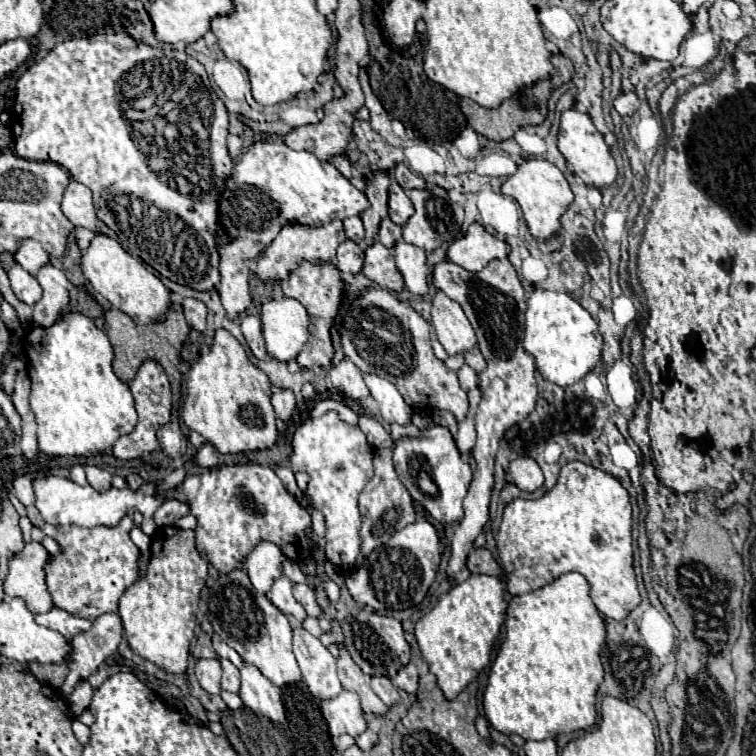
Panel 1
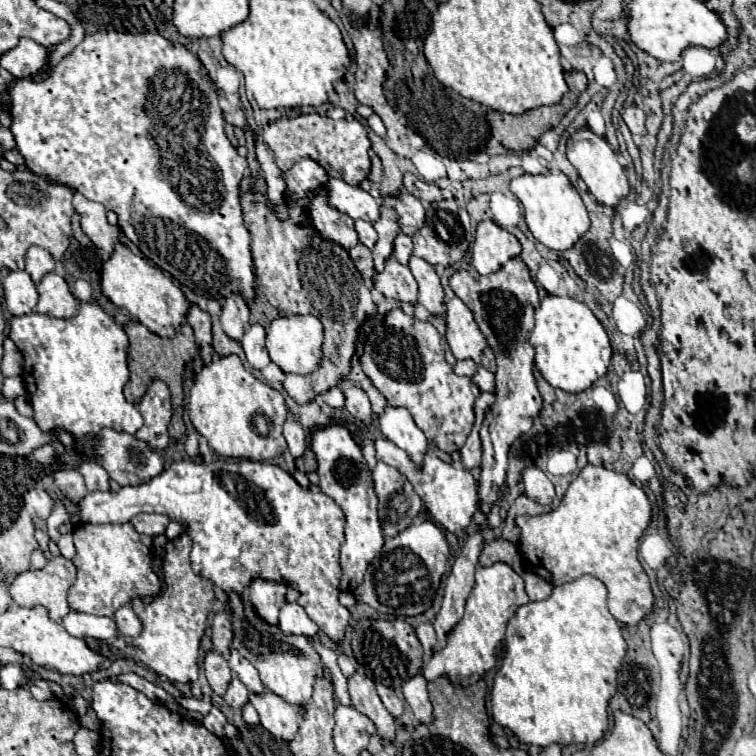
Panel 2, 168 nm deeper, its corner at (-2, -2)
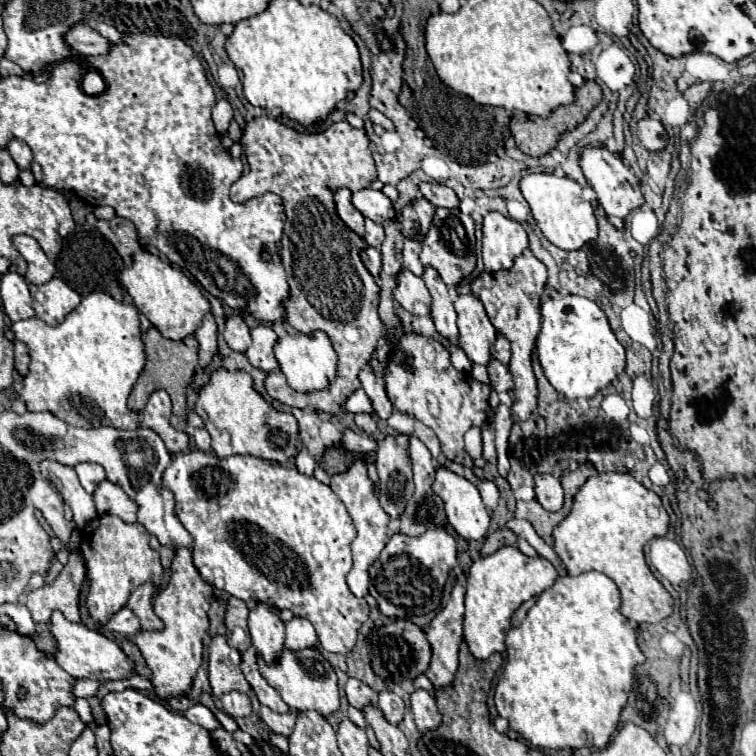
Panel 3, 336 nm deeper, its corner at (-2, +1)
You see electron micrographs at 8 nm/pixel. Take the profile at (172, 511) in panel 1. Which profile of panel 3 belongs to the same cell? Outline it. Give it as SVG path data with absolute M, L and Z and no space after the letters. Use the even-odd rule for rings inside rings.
M110 481L100 483L100 487L94 493L94 503L100 515L116 515L128 525L138 523L138 503L132 497L128 497L122 487L116 487Z

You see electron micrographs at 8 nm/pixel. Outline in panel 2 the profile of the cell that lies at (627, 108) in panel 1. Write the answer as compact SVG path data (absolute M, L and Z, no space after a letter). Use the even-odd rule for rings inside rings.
M628 106L628 108L624 110L622 118L624 118L624 122L628 124L628 128L630 128L632 134L640 134L640 136L648 134L648 130L646 130L646 126L644 126L646 114L644 114L642 108L638 108L638 106Z

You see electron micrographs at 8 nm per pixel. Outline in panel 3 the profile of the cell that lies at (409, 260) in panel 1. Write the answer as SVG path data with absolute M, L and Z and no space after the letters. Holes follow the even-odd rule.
M424 267L424 275L422 275L428 291L430 291L430 315L434 319L436 331L446 337L452 339L454 343L458 343L458 327L456 327L456 311L448 293L446 283L440 279L440 275L436 275L436 269L432 267Z

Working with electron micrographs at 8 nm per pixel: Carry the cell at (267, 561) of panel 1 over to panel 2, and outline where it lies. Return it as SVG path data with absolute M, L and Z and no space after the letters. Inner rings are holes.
M256 578L248 588L248 602L252 602L252 608L256 610L256 614L260 614L260 618L264 618L264 622L278 624L280 606L284 606L286 602L284 594L286 586Z

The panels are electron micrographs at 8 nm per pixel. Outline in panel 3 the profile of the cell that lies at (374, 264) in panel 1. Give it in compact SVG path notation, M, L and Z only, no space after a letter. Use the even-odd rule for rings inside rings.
M402 269L398 273L398 285L392 291L394 301L400 303L406 311L414 315L430 315L428 311L428 289L422 277L416 277L412 271Z

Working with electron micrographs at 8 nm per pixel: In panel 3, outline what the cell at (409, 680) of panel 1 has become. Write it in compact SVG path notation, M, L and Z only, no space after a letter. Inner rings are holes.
M416 689L410 695L410 705L412 705L412 715L414 715L414 723L418 727L420 733L428 731L428 729L436 729L442 721L440 711L436 707L434 697L424 691L424 689Z

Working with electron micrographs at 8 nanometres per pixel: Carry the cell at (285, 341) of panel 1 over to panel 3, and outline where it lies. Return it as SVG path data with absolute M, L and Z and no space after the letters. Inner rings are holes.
M324 331L288 333L276 341L274 355L276 355L276 361L282 369L282 373L288 379L288 385L296 391L324 389L324 387L328 387L328 383L332 383L332 379L336 375L336 353Z

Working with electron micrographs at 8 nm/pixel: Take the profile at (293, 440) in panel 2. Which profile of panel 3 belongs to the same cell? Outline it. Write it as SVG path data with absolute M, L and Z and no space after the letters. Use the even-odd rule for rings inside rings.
M300 449L298 455L296 455L296 469L302 473L302 475L312 475L316 467L316 459L306 451L306 449Z

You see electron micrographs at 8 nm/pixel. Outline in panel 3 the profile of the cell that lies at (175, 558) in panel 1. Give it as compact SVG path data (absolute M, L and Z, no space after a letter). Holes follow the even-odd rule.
M178 547L172 561L172 575L164 591L154 597L154 613L162 619L162 631L138 631L134 643L138 645L146 665L152 671L154 693L162 699L184 695L196 677L196 671L202 663L202 637L208 631L208 609L212 603L212 585L204 581L194 563L192 551L188 547Z

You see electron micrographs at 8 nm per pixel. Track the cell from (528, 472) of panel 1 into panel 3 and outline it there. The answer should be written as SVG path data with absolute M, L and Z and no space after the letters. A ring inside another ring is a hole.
M550 473L544 475L536 475L534 477L534 493L538 503L548 509L548 511L558 511L562 509L564 503L564 493L562 493L562 485L560 479L556 479Z

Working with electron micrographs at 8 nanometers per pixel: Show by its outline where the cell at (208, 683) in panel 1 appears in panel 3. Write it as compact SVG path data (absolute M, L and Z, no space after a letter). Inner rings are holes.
M222 635L212 637L210 643L210 657L208 657L208 673L210 673L210 685L212 693L216 697L222 697L228 691L244 691L250 693L248 681L244 675L240 675L238 659L232 657L232 647L226 643Z

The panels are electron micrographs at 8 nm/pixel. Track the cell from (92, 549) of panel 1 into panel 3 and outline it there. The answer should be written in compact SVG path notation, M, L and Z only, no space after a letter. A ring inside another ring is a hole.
M114 515L96 517L82 529L80 553L86 563L86 581L88 581L86 607L92 619L106 623L116 611L120 611L126 605L128 595L146 581L160 585L164 569L160 565L158 551L150 549L148 539L150 533L140 523L128 525Z

